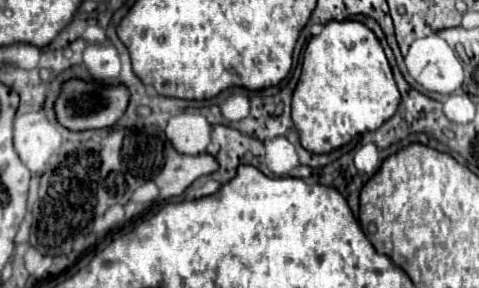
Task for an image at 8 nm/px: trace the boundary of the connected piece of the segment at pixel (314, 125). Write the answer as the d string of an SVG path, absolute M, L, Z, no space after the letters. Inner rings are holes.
M329 21L317 37L311 37L303 55L299 83L293 91L291 117L299 133L303 149L311 153L329 153L365 131L375 131L383 121L395 115L399 107L399 89L395 85L391 67L375 33L359 21Z

